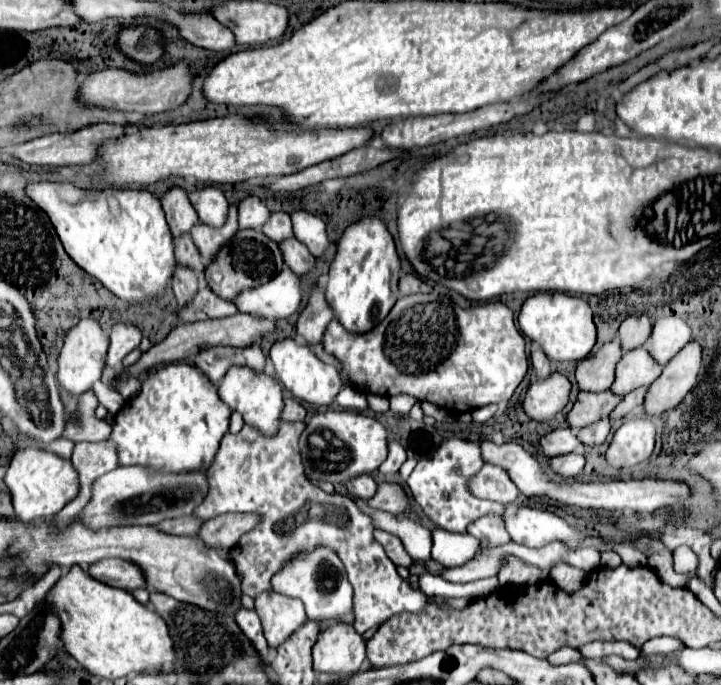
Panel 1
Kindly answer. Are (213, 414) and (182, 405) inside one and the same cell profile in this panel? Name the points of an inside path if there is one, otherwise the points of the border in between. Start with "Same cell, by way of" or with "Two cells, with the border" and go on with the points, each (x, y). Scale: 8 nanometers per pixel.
Same cell, by way of (207, 408), (189, 417)

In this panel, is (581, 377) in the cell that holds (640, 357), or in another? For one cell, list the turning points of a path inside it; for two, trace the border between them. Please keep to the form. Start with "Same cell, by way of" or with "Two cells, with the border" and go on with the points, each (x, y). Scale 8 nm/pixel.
Two cells, with the border (612, 388), (612, 385), (615, 383), (616, 380), (616, 365), (620, 362), (622, 355), (625, 353), (625, 350)

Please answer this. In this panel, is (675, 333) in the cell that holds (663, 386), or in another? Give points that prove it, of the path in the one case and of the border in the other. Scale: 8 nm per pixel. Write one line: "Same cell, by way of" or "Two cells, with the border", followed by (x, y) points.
Two cells, with the border (663, 366), (694, 339)

